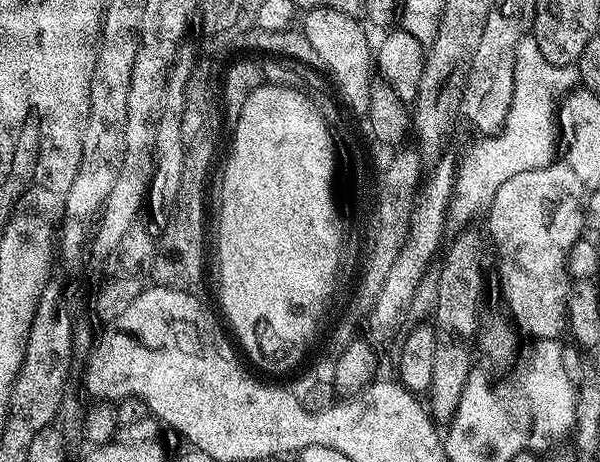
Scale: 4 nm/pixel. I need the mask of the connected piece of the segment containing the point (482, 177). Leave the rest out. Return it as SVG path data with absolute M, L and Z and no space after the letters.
M533 37L519 40L515 88L504 126L492 136L478 137L474 146L466 148L461 163L456 163L453 193L447 207L447 222L454 226L454 231L464 231L480 214L488 215L491 200L503 180L511 180L511 176L519 176L524 170L551 165L559 150L559 99L578 82L573 66L556 66L543 60L543 52L539 52Z

